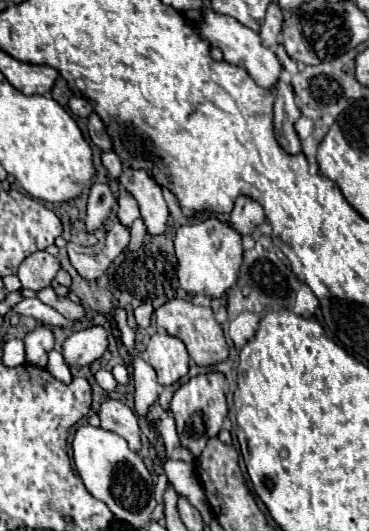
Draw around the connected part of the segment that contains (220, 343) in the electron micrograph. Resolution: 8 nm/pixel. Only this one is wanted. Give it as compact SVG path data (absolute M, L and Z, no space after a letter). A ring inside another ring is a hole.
M174 298L174 300L168 300L166 304L162 304L154 314L156 314L156 324L160 328L164 328L170 336L176 336L176 338L180 338L186 344L190 358L198 366L218 364L218 362L228 358L228 346L226 346L226 338L224 338L222 326L216 322L214 312L210 308L198 306L198 304L190 302L190 300Z

